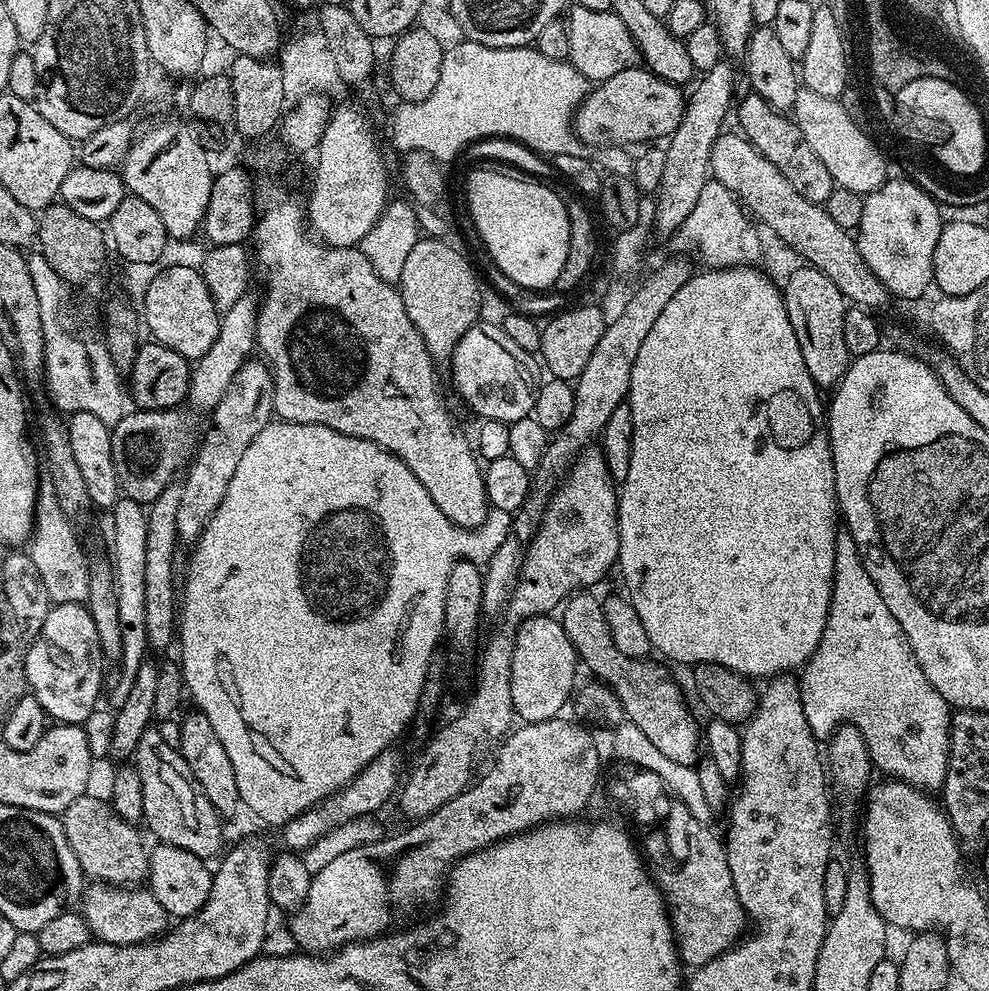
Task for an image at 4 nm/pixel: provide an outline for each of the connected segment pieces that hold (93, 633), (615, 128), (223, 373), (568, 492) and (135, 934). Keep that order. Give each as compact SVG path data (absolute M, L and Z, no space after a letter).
M53 603L46 622L42 622L42 630L31 644L32 649L29 647L24 657L31 695L39 698L40 705L53 721L83 725L89 711L97 707L106 667L100 654L98 630L94 630L94 618L90 618L83 603Z
M633 66L622 70L614 74L614 78L599 81L589 91L586 99L577 106L574 113L576 136L582 143L589 146L633 146L632 144L644 146L649 142L663 141L671 136L674 129L682 122L686 96L685 93L680 92L683 92L681 85L666 82L643 66Z
M249 294L238 298L230 310L222 313L218 326L218 338L214 338L214 346L202 354L202 358L195 361L192 368L192 381L188 387L187 407L197 408L207 413L222 402L222 394L230 390L230 382L234 382L234 374L242 370L242 366L253 355L256 348L256 327L258 326L258 300L255 295Z
M589 446L576 457L571 468L567 469L566 478L546 501L540 525L524 549L524 559L520 566L520 581L508 600L506 617L512 626L519 626L522 621L532 616L547 616L555 613L567 601L568 597L591 589L608 571L617 567L620 558L620 531L618 530L618 484L613 480L606 466L606 458L599 447Z
M92 882L83 889L82 915L93 937L101 944L144 944L164 935L170 927L170 917L162 910L162 902L144 886L121 886Z

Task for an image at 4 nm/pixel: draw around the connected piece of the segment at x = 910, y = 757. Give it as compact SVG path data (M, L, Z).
M846 530L836 533L834 582L826 626L819 646L799 673L798 683L802 710L817 741L827 741L839 725L850 723L862 734L873 765L879 771L881 768L885 777L903 780L921 790L943 789L948 769L948 735L952 729L950 705L938 690L934 690L934 686L930 686L930 678L922 674L922 666L918 666L910 642L902 626L898 626L898 618L894 618L890 606L882 602L878 586L874 586L870 574L866 574L858 546Z

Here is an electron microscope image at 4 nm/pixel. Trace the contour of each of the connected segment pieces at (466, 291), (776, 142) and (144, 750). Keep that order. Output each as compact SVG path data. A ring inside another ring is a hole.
M421 238L402 265L398 281L402 306L410 314L410 322L422 334L426 350L433 361L451 361L459 340L480 319L479 294L482 283L472 264L448 240Z
M749 91L747 95L741 100L739 97L734 108L734 120L736 116L740 123L739 131L763 156L770 158L778 170L782 170L782 178L786 178L786 182L790 182L790 186L794 186L794 190L806 198L806 202L823 206L834 187L830 170L826 170L826 166L822 166L818 159L818 154L810 150L806 138L802 138L802 130L791 115L770 107L756 92Z
M156 726L148 727L142 738L138 738L134 767L142 778L143 823L148 824L149 830L157 836L155 839L161 844L190 850L195 856L219 857L225 847L225 821L218 810L214 810L210 798L206 798L198 778L194 778L194 770L186 766L186 758L162 738Z

